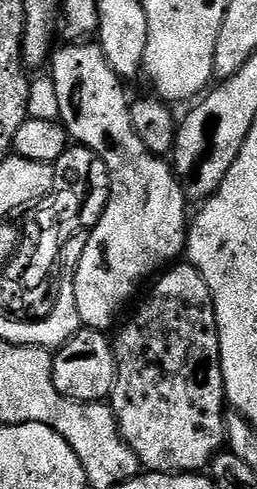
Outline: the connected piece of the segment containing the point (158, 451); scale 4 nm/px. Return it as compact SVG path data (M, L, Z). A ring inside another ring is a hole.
M190 263L172 264L158 274L155 283L151 294L140 303L139 310L123 326L118 326L119 334L114 334L115 386L109 404L119 420L119 433L127 440L144 470L198 473L210 466L227 439L215 300L203 276Z

